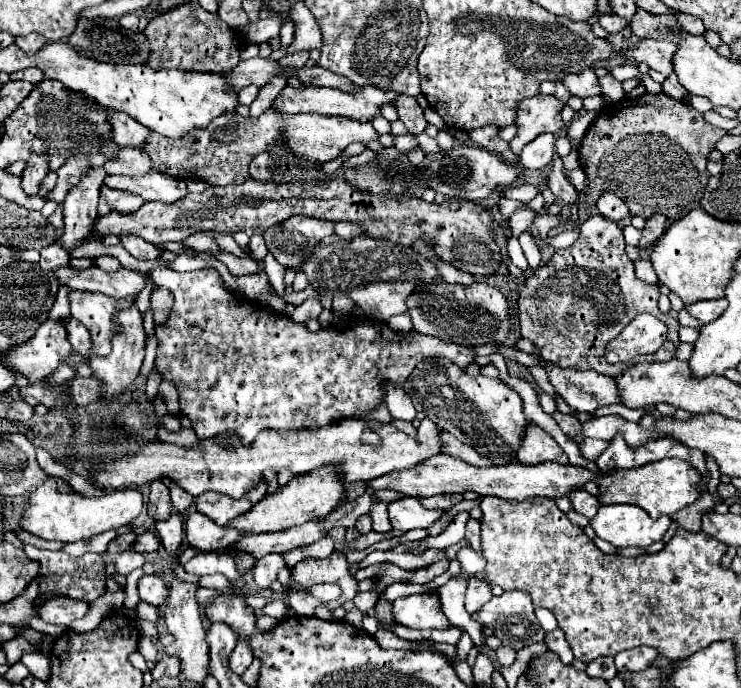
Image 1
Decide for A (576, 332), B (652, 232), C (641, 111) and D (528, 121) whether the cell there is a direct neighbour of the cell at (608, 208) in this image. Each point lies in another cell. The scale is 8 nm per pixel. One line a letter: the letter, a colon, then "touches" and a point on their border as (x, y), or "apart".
A: touches (608, 218)
B: apart
C: touches (617, 196)
D: apart

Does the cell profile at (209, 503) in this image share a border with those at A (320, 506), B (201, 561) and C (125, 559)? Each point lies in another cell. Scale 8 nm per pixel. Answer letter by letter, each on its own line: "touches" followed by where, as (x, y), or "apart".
A: touches (246, 512)
B: apart
C: apart

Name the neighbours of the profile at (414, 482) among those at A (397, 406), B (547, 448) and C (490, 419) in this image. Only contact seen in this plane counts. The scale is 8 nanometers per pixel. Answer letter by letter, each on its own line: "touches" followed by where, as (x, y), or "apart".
A: apart
B: touches (541, 463)
C: touches (505, 464)

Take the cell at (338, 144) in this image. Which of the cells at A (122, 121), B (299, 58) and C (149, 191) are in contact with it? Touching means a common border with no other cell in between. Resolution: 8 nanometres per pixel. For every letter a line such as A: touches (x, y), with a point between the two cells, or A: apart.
A: touches (144, 139)
B: apart
C: touches (168, 174)

